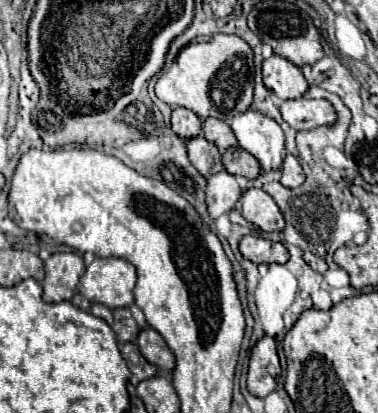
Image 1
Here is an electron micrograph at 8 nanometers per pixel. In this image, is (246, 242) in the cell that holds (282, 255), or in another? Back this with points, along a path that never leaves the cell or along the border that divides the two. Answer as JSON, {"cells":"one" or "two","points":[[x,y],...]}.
{"cells":"one","points":[[273,257]]}

